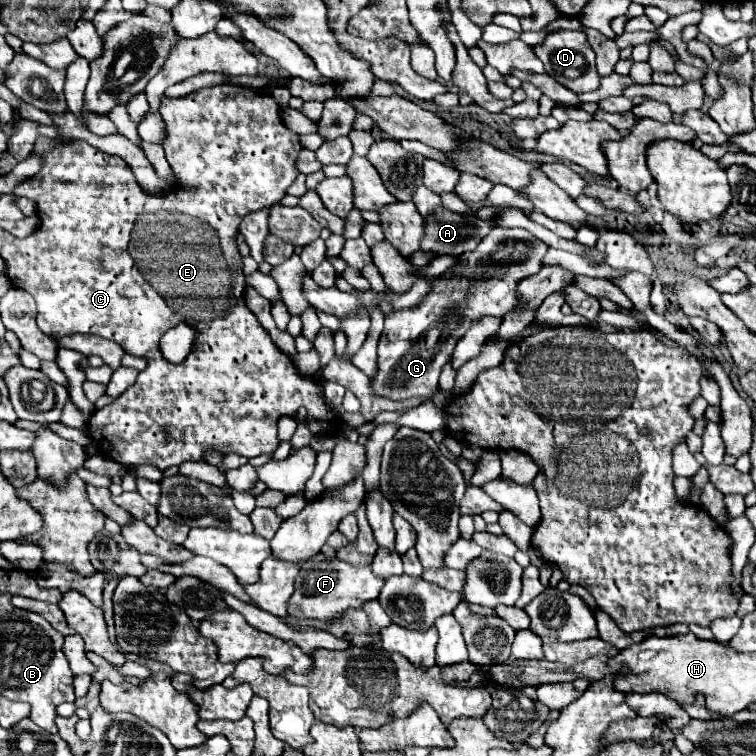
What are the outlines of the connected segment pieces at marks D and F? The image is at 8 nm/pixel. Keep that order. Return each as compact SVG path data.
M556 30L554 34L548 34L544 44L534 48L534 54L542 60L546 74L552 76L556 82L566 86L572 92L592 92L600 84L600 76L594 66L594 52L590 44L586 42L584 32L572 32L572 30Z
M316 554L300 566L294 580L294 594L288 600L288 614L294 620L320 620L322 624L332 624L342 618L348 608L362 608L364 602L376 600L382 590L384 580L374 576L370 566L350 566L338 558L328 558Z

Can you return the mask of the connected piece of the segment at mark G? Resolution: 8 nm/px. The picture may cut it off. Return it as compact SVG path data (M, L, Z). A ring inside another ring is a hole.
M494 228L478 246L484 246L484 260L480 270L476 270L482 272L482 276L472 272L472 276L466 274L466 278L454 276L450 280L436 280L432 282L432 292L416 308L386 316L378 345L377 373L370 382L376 394L390 400L412 396L424 400L432 398L438 390L442 366L448 362L456 342L472 326L474 318L514 312L518 304L518 280L538 274L548 252L546 244L530 236L524 228ZM492 258L496 258L496 262L492 262ZM450 318L454 318L454 322L450 322Z

